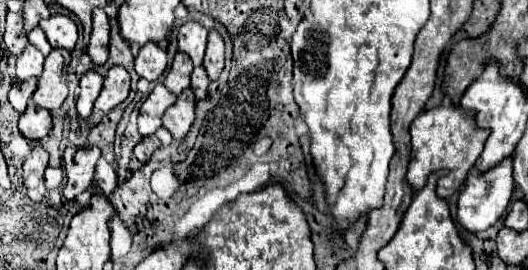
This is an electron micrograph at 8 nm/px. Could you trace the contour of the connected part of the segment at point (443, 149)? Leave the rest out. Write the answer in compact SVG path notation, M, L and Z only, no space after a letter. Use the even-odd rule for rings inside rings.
M448 105L448 107L434 107L428 111L422 111L416 117L416 121L412 121L412 125L410 125L412 153L410 153L406 179L414 191L420 191L426 183L426 177L440 169L448 171L446 175L442 175L438 179L436 193L440 199L448 199L464 185L464 179L466 179L468 171L472 169L472 165L476 163L476 157L480 157L484 141L488 137L488 131L484 131L484 129L478 131L476 125L472 125L470 117L472 117L472 113L464 113L460 107Z

